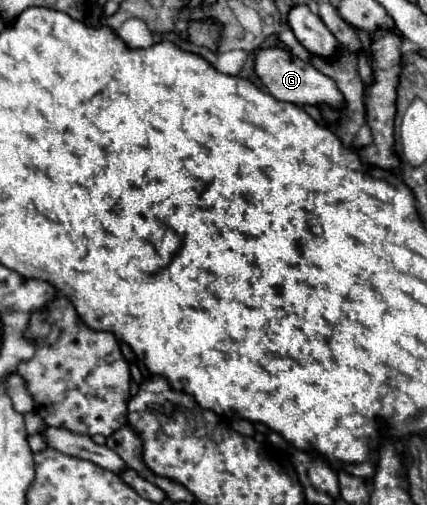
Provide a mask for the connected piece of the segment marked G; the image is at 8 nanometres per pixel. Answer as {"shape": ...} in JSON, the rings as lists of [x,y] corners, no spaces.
{"shape":[[[262,49],[256,55],[256,75],[278,101],[294,105],[332,105],[332,109],[344,109],[344,95],[340,89],[336,89],[336,83],[328,75],[320,73],[314,65],[294,57],[288,49]]]}

